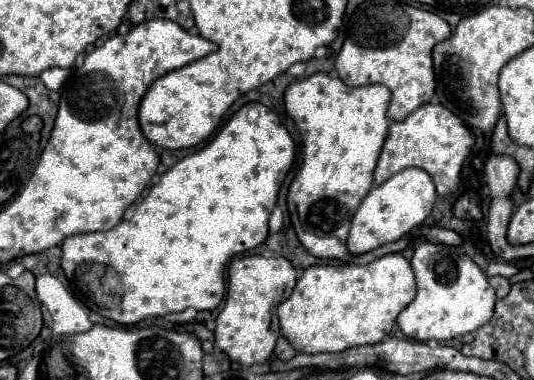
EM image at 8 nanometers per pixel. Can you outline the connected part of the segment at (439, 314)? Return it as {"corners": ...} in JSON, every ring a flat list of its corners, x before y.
{"corners":[[423,240,415,248,411,266,417,278,417,296,397,318,399,328,407,338,445,342,475,332,491,320,497,302,495,288,489,284,485,272,465,252,455,246]]}

